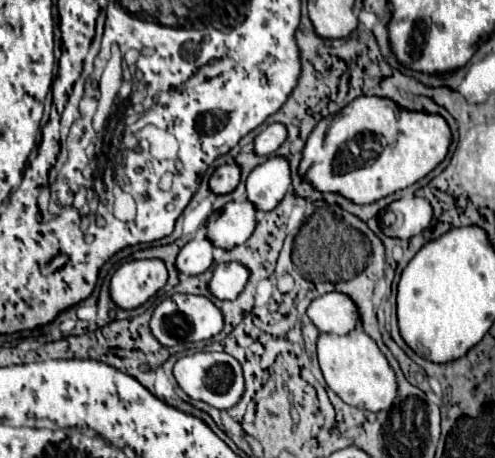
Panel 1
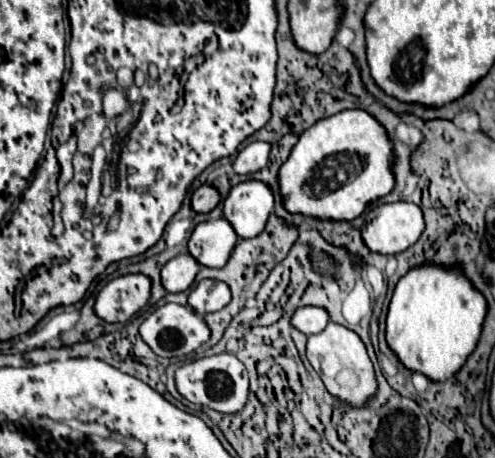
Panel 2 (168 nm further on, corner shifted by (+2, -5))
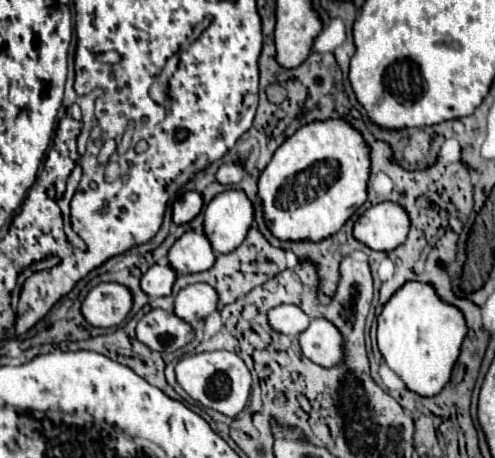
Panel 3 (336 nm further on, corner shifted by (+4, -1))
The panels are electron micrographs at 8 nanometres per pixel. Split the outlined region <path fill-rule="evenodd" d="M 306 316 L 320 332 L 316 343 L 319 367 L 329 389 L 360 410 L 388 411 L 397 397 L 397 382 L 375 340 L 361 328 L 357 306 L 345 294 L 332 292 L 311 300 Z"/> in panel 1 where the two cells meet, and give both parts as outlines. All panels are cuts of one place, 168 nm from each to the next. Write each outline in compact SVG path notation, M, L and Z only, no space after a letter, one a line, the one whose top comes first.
M332 292L311 300L306 316L319 332L346 335L361 327L357 306L345 294Z
M361 327L347 332L346 335L320 332L316 353L329 389L344 403L372 412L388 411L392 407L397 397L395 373L375 340Z

